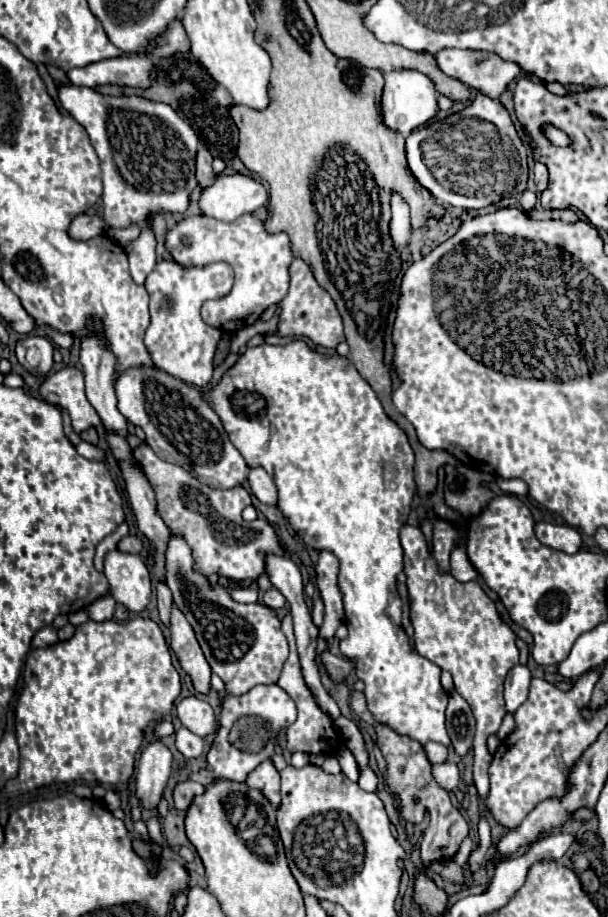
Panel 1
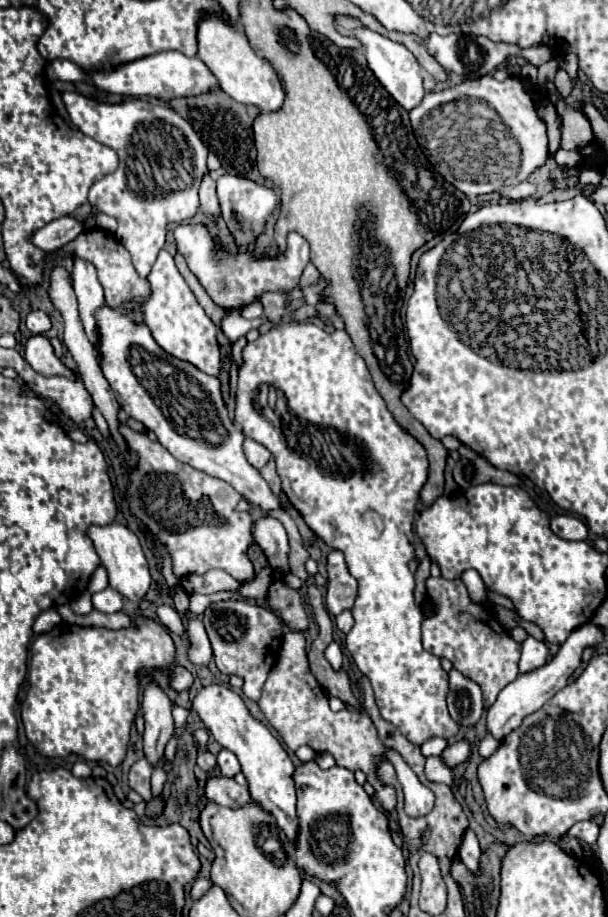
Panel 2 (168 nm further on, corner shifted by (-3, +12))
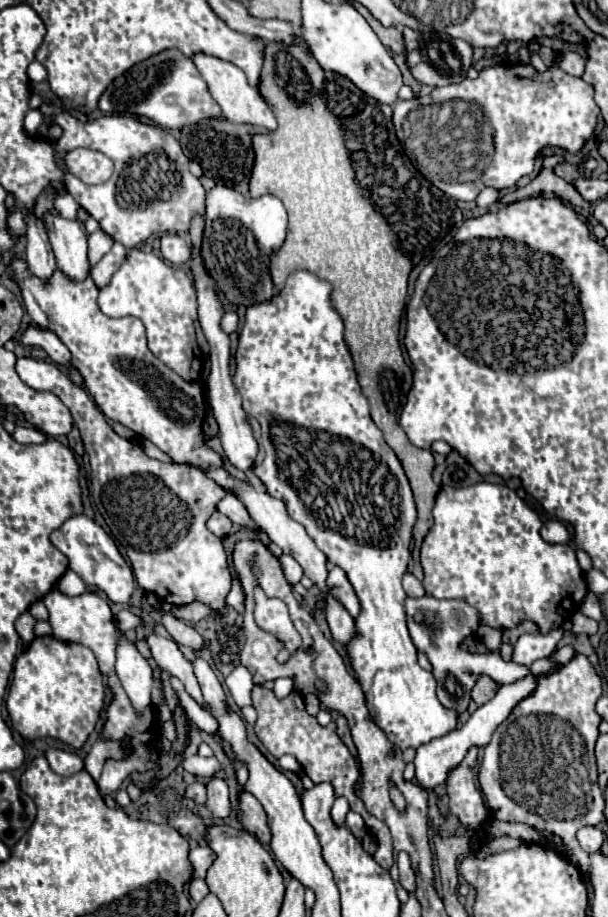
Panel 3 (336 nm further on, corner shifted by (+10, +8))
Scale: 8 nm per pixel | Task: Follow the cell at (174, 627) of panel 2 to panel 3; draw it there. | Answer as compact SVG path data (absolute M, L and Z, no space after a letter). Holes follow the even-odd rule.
M154 632L147 637L147 642L152 650L154 662L168 674L180 678L180 682L186 686L186 692L202 706L202 694L198 688L198 680L194 676L194 666L180 652L178 644L172 639L159 636Z

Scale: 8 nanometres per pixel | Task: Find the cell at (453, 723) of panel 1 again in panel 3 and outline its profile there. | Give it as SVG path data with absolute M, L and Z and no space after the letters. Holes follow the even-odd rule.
M431 596L422 598L406 598L406 616L408 616L408 630L410 638L420 652L428 656L432 662L432 672L436 676L436 696L440 704L448 710L454 710L456 714L466 712L470 704L470 690L474 686L474 680L478 674L490 674L494 680L502 684L510 684L522 676L528 676L528 668L518 668L518 664L504 662L500 658L498 666L498 656L474 656L470 652L458 650L458 644L474 634L480 626L480 616L474 606L470 606L466 600L456 598L456 600L436 600Z

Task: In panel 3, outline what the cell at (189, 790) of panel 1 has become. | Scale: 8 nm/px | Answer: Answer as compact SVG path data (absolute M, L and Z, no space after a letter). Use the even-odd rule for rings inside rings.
M244 790L238 794L238 816L236 816L236 820L242 824L244 830L258 836L258 840L262 844L270 842L270 830L266 828L266 812L264 812L262 804L258 804L258 800L254 800L254 796L244 792Z

